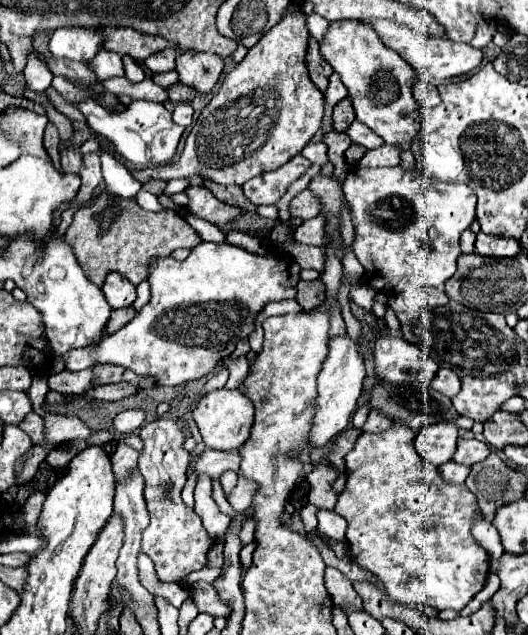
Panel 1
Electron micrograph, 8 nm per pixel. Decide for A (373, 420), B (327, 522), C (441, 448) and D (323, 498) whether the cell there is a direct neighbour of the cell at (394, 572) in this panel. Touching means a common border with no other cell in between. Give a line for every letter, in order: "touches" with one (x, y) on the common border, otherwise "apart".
A: touches (378, 432)
B: touches (345, 521)
C: touches (421, 455)
D: touches (335, 502)

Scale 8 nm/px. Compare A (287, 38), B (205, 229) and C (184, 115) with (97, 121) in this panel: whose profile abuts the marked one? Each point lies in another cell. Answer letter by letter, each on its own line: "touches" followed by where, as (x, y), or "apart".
A: touches (155, 165)
B: apart
C: touches (177, 123)

